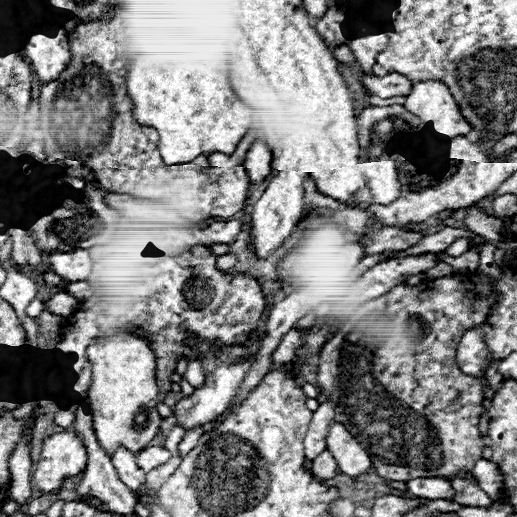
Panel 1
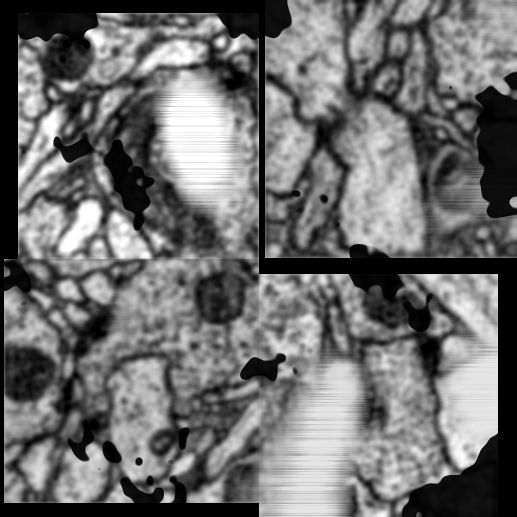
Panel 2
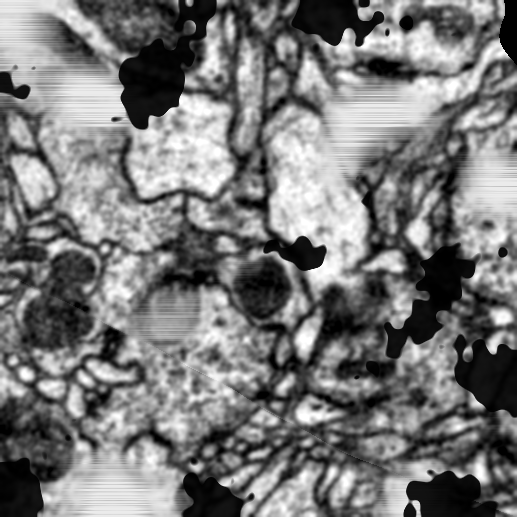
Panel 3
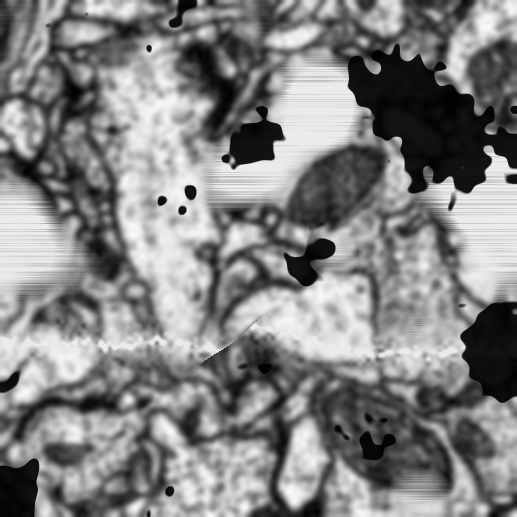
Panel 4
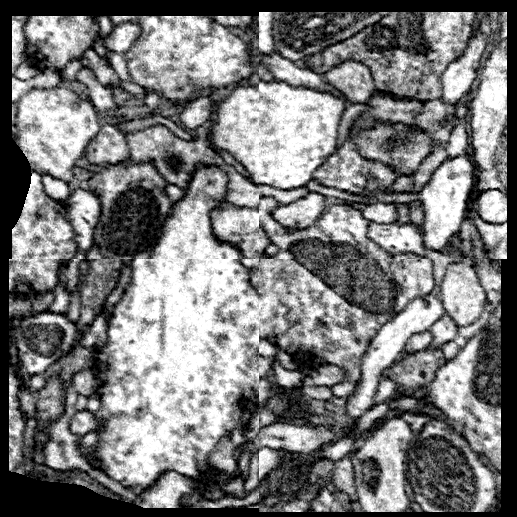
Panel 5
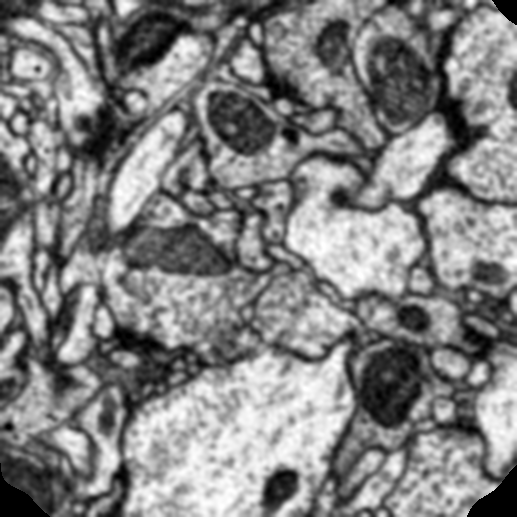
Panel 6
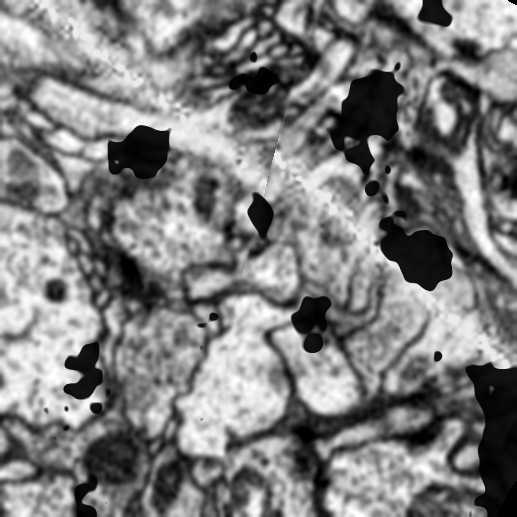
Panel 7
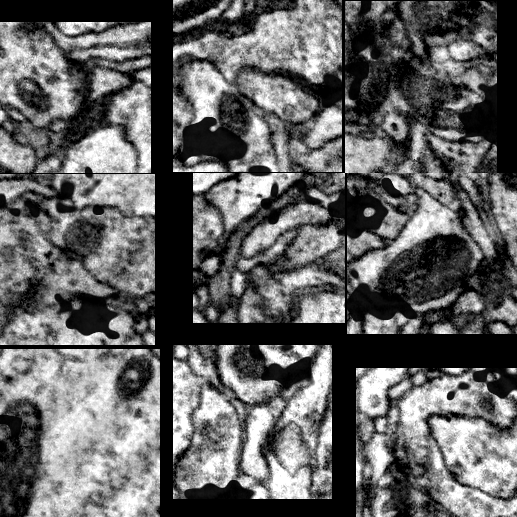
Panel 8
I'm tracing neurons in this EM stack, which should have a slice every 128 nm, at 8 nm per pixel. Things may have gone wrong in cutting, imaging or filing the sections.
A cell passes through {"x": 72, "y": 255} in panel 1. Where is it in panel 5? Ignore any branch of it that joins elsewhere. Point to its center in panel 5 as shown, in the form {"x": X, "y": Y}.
{"x": 420, "y": 314}

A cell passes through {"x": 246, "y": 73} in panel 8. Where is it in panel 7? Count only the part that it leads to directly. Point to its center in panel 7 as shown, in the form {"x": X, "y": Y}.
{"x": 361, "y": 281}

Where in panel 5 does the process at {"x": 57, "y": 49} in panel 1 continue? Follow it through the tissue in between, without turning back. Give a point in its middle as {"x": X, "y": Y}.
{"x": 445, "y": 197}

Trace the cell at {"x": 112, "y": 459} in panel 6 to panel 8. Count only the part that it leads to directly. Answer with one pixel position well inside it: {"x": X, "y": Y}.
{"x": 204, "y": 471}

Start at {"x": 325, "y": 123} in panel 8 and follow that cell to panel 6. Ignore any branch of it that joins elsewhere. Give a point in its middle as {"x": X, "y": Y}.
{"x": 246, "y": 61}

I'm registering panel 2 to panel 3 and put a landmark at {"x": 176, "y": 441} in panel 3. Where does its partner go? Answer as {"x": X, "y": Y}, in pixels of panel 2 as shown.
{"x": 164, "y": 393}

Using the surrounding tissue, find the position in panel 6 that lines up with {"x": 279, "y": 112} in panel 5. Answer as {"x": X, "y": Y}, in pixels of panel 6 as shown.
{"x": 351, "y": 190}

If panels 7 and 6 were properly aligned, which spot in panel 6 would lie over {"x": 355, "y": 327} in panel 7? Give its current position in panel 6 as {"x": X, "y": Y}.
{"x": 342, "y": 136}

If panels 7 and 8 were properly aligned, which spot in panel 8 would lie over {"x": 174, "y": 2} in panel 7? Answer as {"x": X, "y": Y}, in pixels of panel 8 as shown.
{"x": 467, "y": 431}

